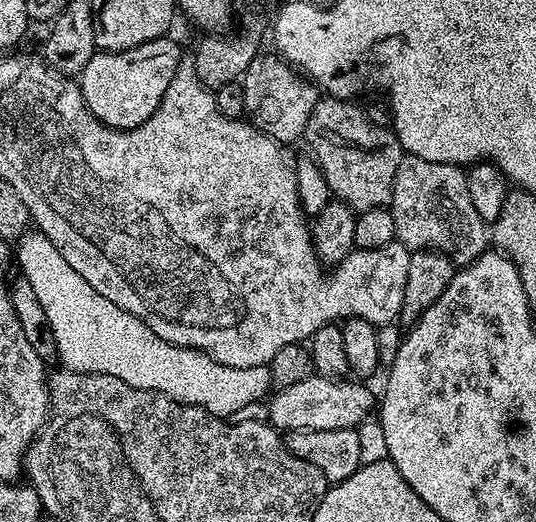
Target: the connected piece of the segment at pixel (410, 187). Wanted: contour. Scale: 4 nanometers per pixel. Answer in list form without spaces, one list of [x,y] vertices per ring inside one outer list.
[[[406,154],[396,168],[389,212],[396,224],[395,239],[403,242],[411,252],[437,250],[446,255],[455,267],[475,262],[488,250],[488,226],[476,212],[468,192],[467,171],[461,166],[424,160]]]

